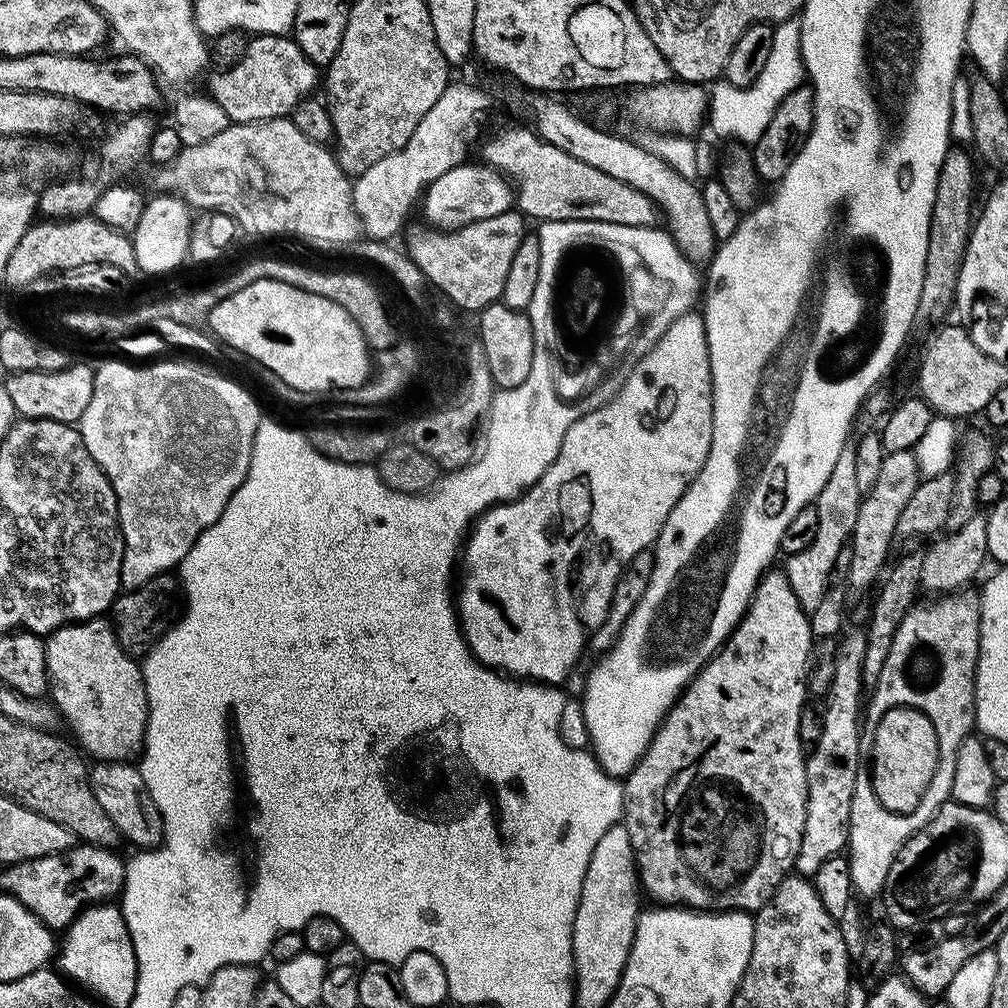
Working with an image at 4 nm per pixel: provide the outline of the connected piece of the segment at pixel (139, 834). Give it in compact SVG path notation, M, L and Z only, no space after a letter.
M105 760L91 765L88 781L94 790L94 798L98 798L98 806L106 810L110 822L118 826L121 837L128 840L140 850L151 850L164 839L164 823L162 814L150 798L146 790L146 782L142 778L139 767L135 763L123 760Z

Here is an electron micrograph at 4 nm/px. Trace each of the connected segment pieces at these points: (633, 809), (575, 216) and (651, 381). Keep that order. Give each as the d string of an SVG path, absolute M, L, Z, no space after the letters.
M769 570L760 577L760 583L756 585L752 601L749 602L747 610L744 611L744 617L740 619L740 625L728 635L728 641L724 643L723 648L709 660L708 665L696 675L693 680L688 683L687 688L681 692L675 704L670 711L664 715L664 720L660 727L656 729L656 733L652 735L652 741L649 742L648 748L642 754L642 758L628 773L623 781L624 785L624 815L622 822L626 826L626 830L630 834L630 846L636 855L636 870L640 887L645 893L648 892L653 896L655 903L660 906L683 906L701 912L746 912L755 914L759 912L768 899L776 893L776 887L784 881L785 876L793 871L796 863L796 855L798 854L798 846L802 842L802 830L806 822L806 749L798 738L798 718L802 714L806 703L806 693L808 692L808 669L812 663L812 645L814 637L812 634L812 621L809 613L805 612L804 607L798 602L798 598L794 598L794 590L790 590L790 582L786 578L786 574L782 570Z
M531 127L526 128L504 128L501 132L496 132L484 144L484 158L483 163L491 169L495 169L501 176L510 181L511 187L514 189L514 204L517 209L525 217L533 218L536 222L546 220L589 220L590 222L612 222L617 223L619 226L634 226L635 228L651 228L657 223L656 214L658 216L657 204L652 201L646 194L640 190L636 190L633 186L627 185L626 182L620 182L616 178L610 177L608 174L602 173L600 170L595 169L593 166L588 166L585 162L580 162L577 158L571 157L570 154L564 150L560 150L557 146L550 145L537 135Z
M685 314L679 316L677 320L673 320L671 326L661 334L657 344L650 349L649 353L644 357L635 361L632 369L627 369L624 377L624 385L618 390L612 400L606 402L600 407L593 407L591 410L585 411L583 416L576 417L576 421L566 430L564 441L560 447L559 454L556 455L556 460L542 473L536 480L536 483L531 488L527 489L523 494L516 497L515 500L501 502L495 508L489 508L471 525L470 531L466 537L466 543L462 548L462 568L464 564L464 573L459 573L458 576L458 599L455 601L458 619L460 622L460 630L464 634L464 639L467 640L469 648L472 650L473 656L482 664L488 665L493 670L499 670L501 673L507 674L513 678L527 678L532 682L542 684L551 684L553 686L563 685L563 680L572 672L572 667L580 660L580 651L584 648L584 639L587 638L588 632L592 632L604 619L608 616L608 603L612 600L612 595L618 592L618 585L621 583L622 577L626 571L626 565L633 560L640 552L649 551L655 545L658 534L662 530L662 526L666 522L666 518L670 514L670 510L674 510L674 506L682 498L682 494L691 484L694 477L702 470L702 466L706 462L706 458L710 454L710 442L712 441L712 375L710 374L710 358L708 357L708 339L706 338L706 330L704 329L703 315Z

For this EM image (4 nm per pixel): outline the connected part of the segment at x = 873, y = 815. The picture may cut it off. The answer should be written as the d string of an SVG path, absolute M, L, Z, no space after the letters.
M961 590L937 595L929 604L917 602L902 618L898 630L894 634L894 642L890 646L890 660L882 666L882 674L878 674L878 682L870 692L866 704L866 724L874 729L879 719L892 707L912 707L930 718L938 738L938 764L920 804L910 814L896 814L881 806L872 793L871 773L862 768L858 772L854 794L851 798L850 822L848 831L848 859L853 889L857 895L868 898L879 897L883 893L886 876L893 864L898 850L904 842L913 836L939 810L941 805L951 799L954 786L954 758L958 746L967 736L973 735L976 728L976 663L980 653L980 597L975 591Z

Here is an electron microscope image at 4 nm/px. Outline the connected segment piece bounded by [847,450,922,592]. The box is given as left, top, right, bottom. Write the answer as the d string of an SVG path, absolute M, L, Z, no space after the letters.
M915 451L885 452L882 464L878 466L878 478L874 478L872 489L863 493L858 510L858 520L854 522L850 541L852 557L850 558L847 582L847 587L851 591L853 588L856 592L864 592L872 583L873 587L881 579L882 573L889 563L888 550L892 546L892 540L894 541L897 537L898 517L902 514L906 502L910 502L921 479Z

